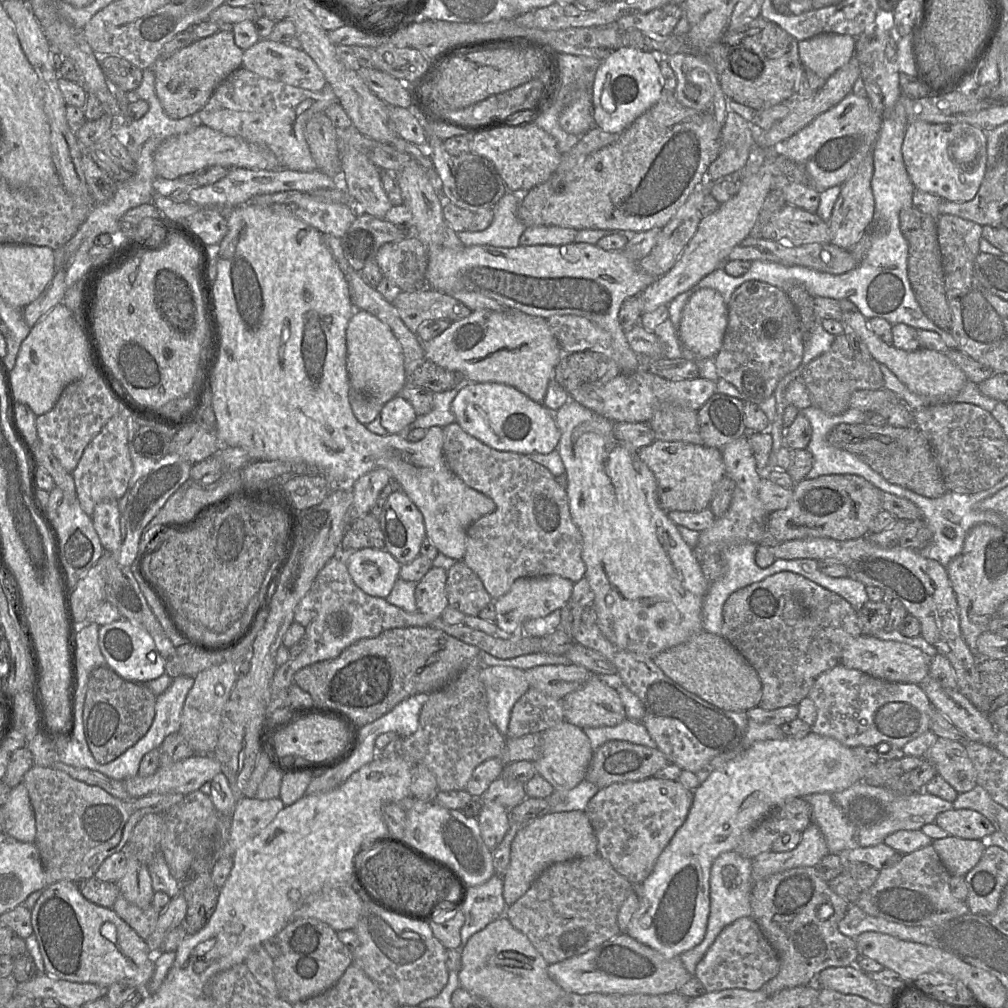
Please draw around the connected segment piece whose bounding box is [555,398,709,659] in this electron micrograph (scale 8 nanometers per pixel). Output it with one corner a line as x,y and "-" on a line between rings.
572,398
555,411
555,421
560,430
557,449
568,480
569,511
582,535
585,577
594,593
596,624
618,648
653,659
703,630
702,605
709,583
693,550
682,539
668,512
660,507
653,472
640,459
638,450
616,438
614,422

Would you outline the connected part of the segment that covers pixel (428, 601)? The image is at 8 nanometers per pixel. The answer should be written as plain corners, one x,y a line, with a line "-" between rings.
432,567
416,584
415,601
418,612
440,618
449,606
446,595
447,570

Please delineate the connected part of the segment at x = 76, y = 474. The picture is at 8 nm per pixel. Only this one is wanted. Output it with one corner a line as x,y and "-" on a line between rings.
128,411
109,419
99,433
85,448
76,468
72,472
76,496
83,511
91,516
94,508
104,501
119,501
127,492
129,481
134,473
128,450
127,420

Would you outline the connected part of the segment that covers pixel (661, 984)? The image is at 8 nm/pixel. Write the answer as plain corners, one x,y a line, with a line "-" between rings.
623,933
584,954
550,964
547,971
566,993
577,994
666,994
677,992
692,977
679,957
666,958

